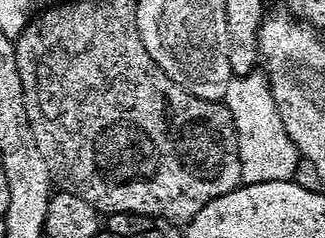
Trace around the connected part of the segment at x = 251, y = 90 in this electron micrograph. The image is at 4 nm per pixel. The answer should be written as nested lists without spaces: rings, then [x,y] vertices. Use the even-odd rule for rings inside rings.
[[[266,74],[236,75],[229,85],[225,102],[229,113],[233,113],[233,121],[239,134],[244,184],[292,182],[301,156],[285,129],[281,113],[277,109],[277,101],[271,92],[271,81]]]

